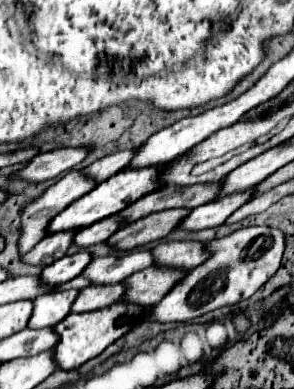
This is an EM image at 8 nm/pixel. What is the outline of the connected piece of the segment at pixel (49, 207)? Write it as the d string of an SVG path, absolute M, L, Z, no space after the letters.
M70 170L56 184L48 186L38 198L26 202L20 214L18 252L26 254L28 250L32 250L46 236L44 226L48 226L48 218L64 210L64 206L72 204L92 188L94 188L92 180L84 178L76 170Z

